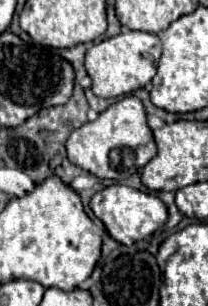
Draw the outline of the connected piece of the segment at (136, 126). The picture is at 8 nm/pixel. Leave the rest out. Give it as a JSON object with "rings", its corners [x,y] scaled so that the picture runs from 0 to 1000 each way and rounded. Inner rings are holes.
{"rings":[[[611,310],[543,337],[514,363],[495,363],[457,395],[389,408],[361,422],[322,454],[322,513],[370,546],[447,565],[476,585],[553,585],[563,565],[524,539],[524,500],[563,480],[620,480],[649,500],[649,539],[688,546],[707,526],[726,526],[755,507],[736,428],[707,408],[707,369],[688,356],[688,337],[649,310]]]}

